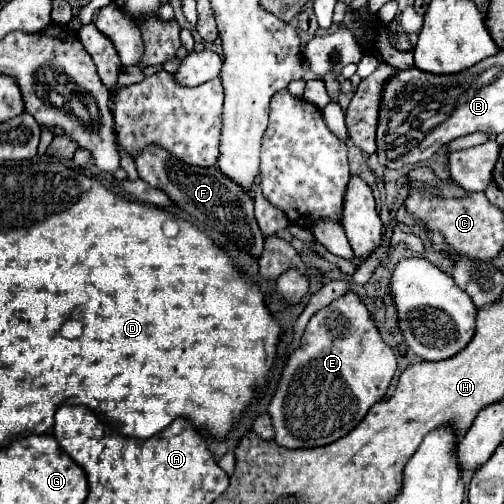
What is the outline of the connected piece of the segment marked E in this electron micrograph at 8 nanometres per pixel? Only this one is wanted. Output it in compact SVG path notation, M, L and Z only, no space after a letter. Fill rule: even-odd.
M346 292L310 318L300 348L290 356L282 372L278 388L268 406L276 432L274 440L284 448L314 448L340 440L360 424L372 404L384 398L394 372L396 356L380 338L368 308L354 292Z

